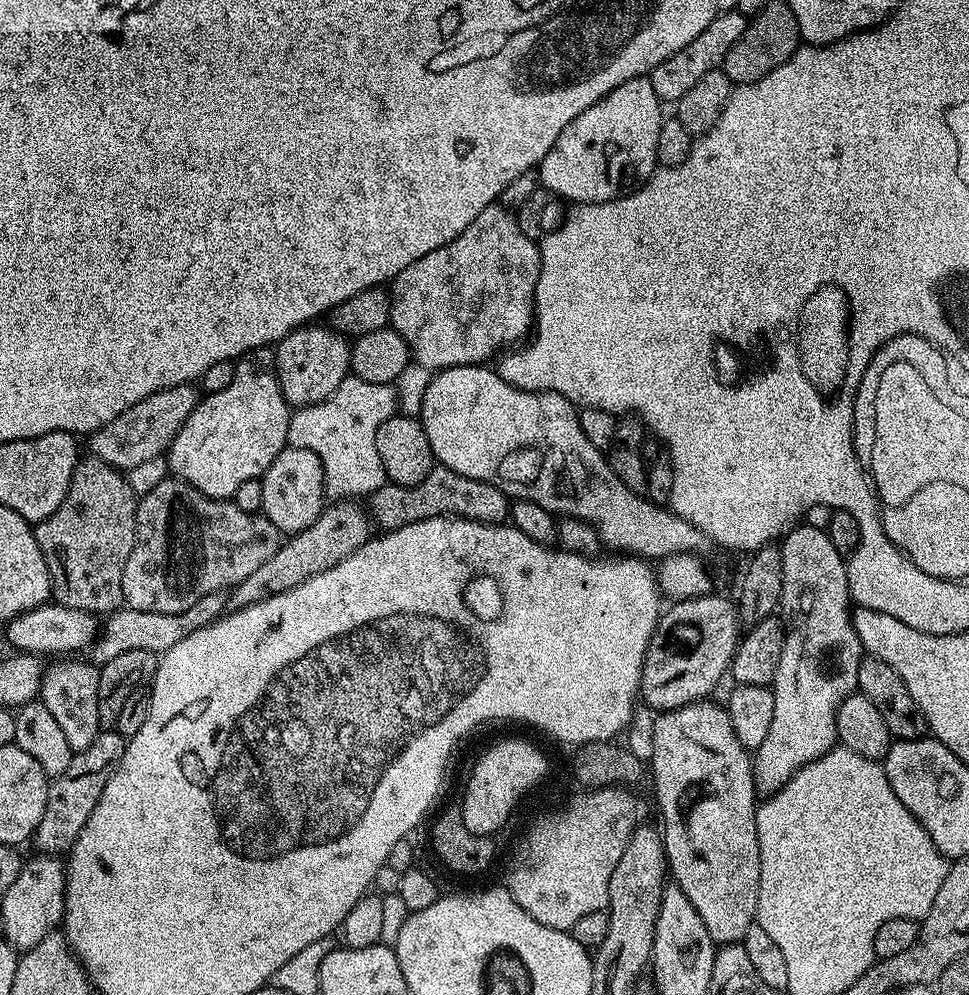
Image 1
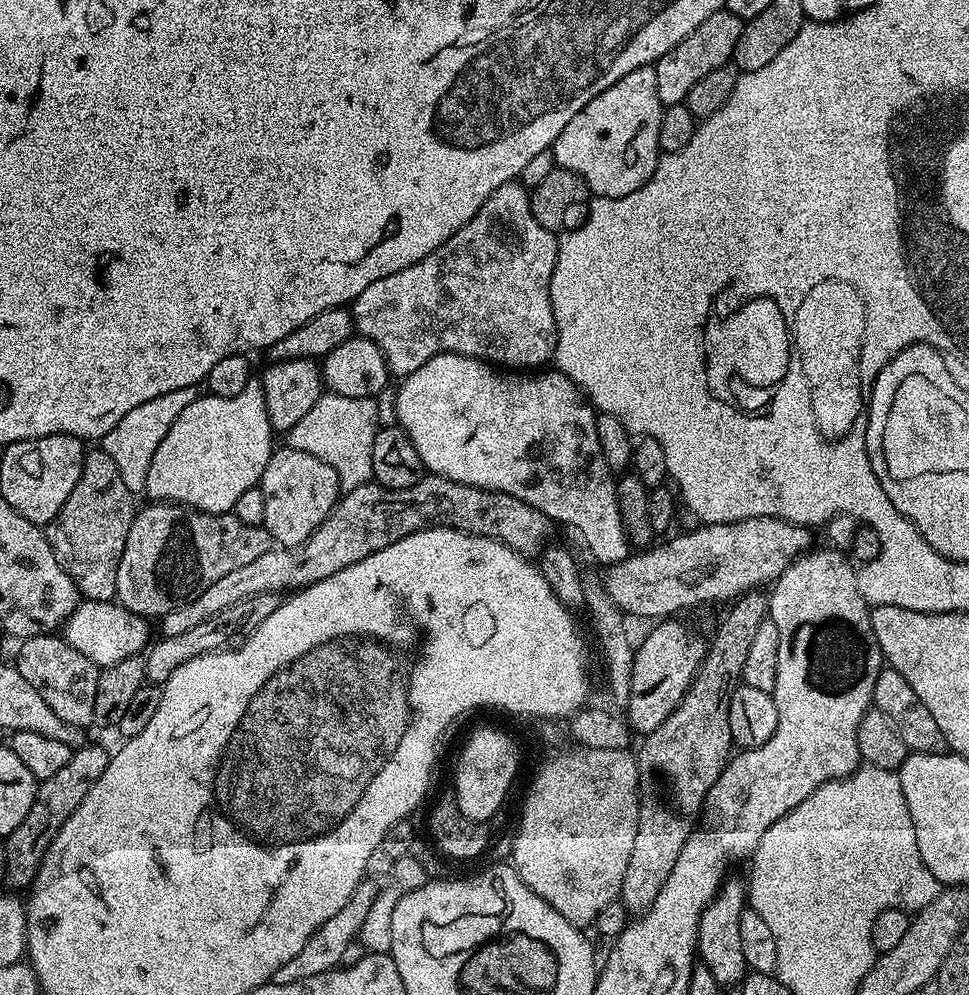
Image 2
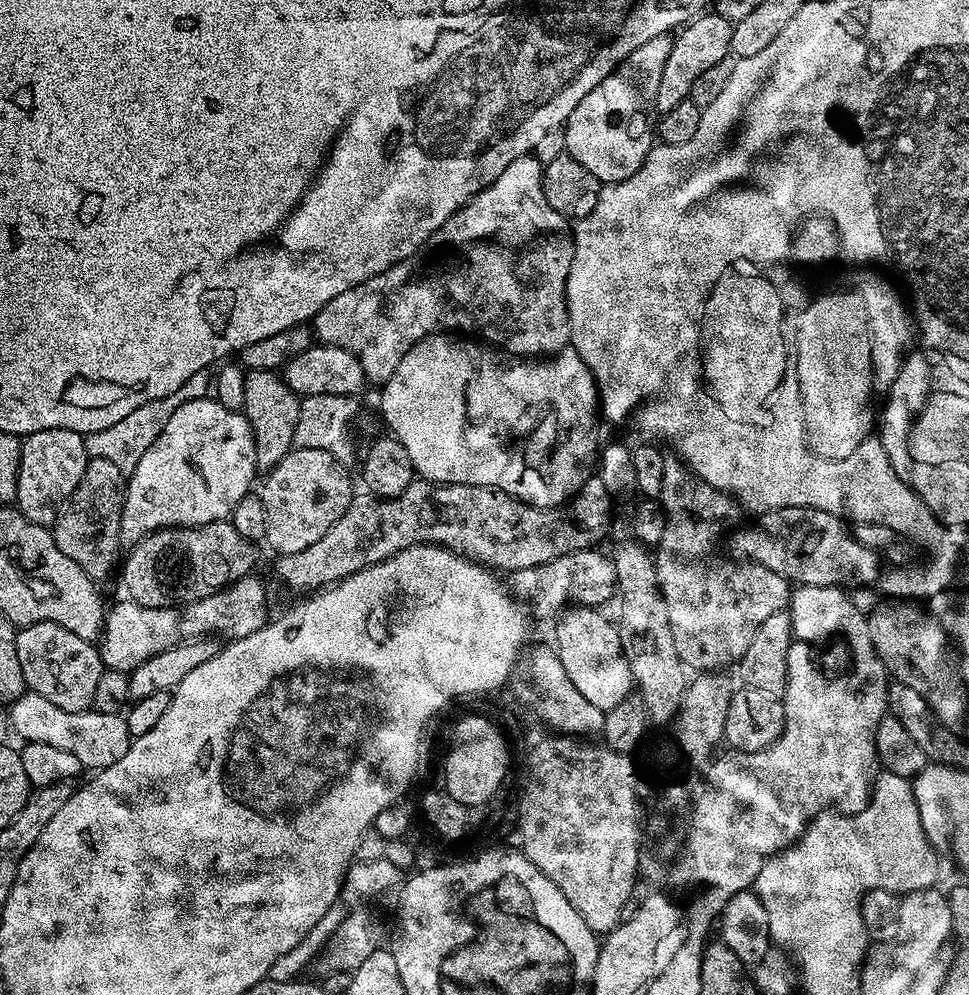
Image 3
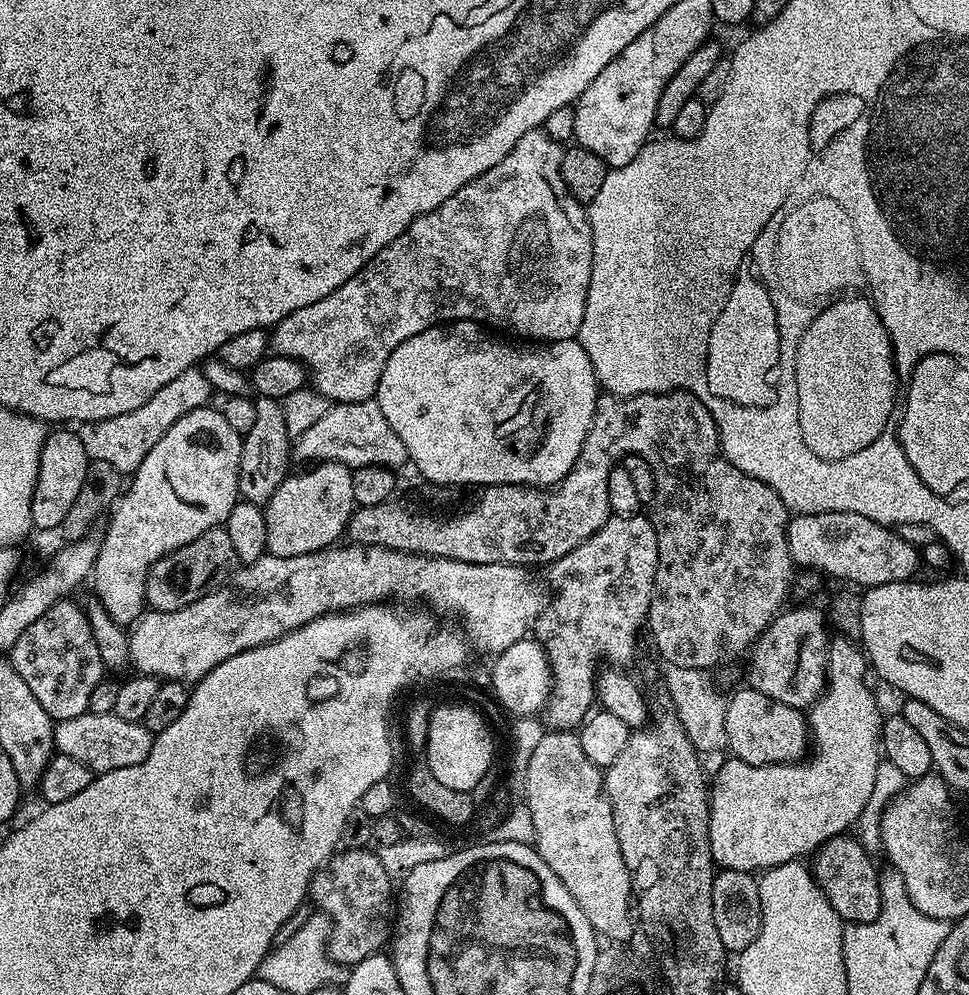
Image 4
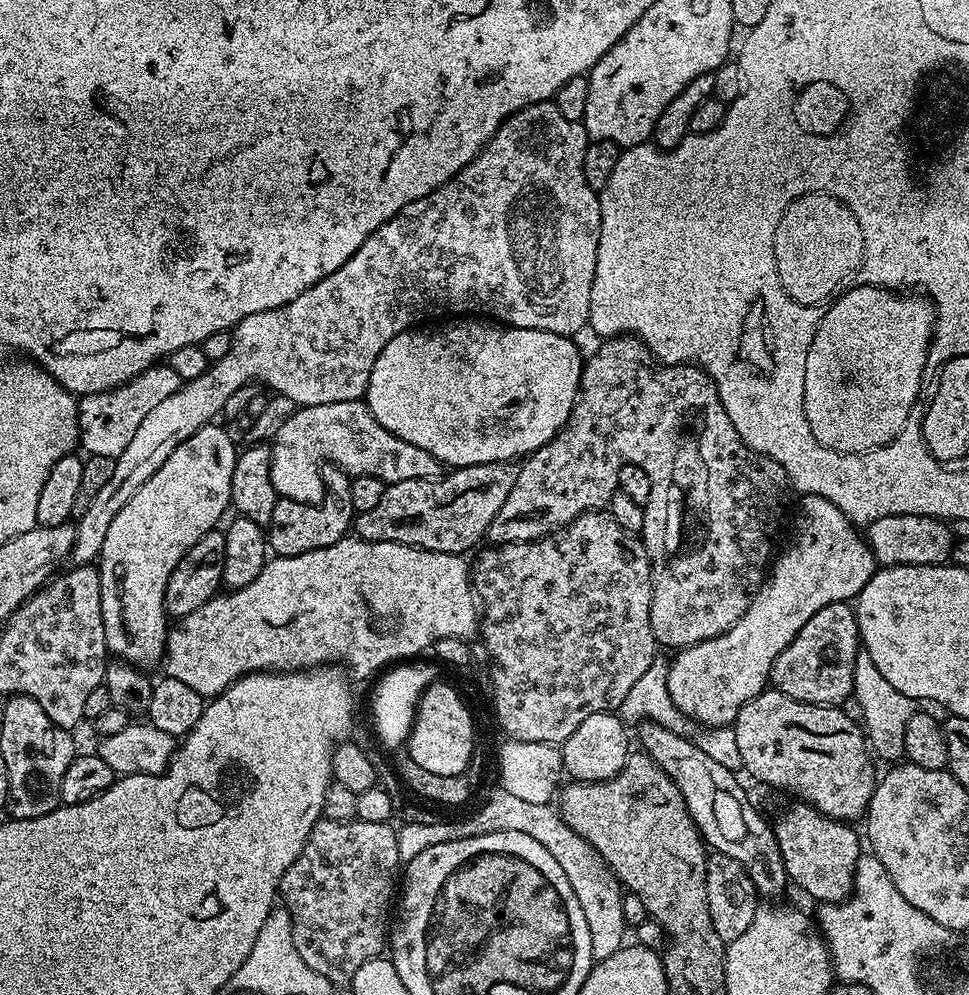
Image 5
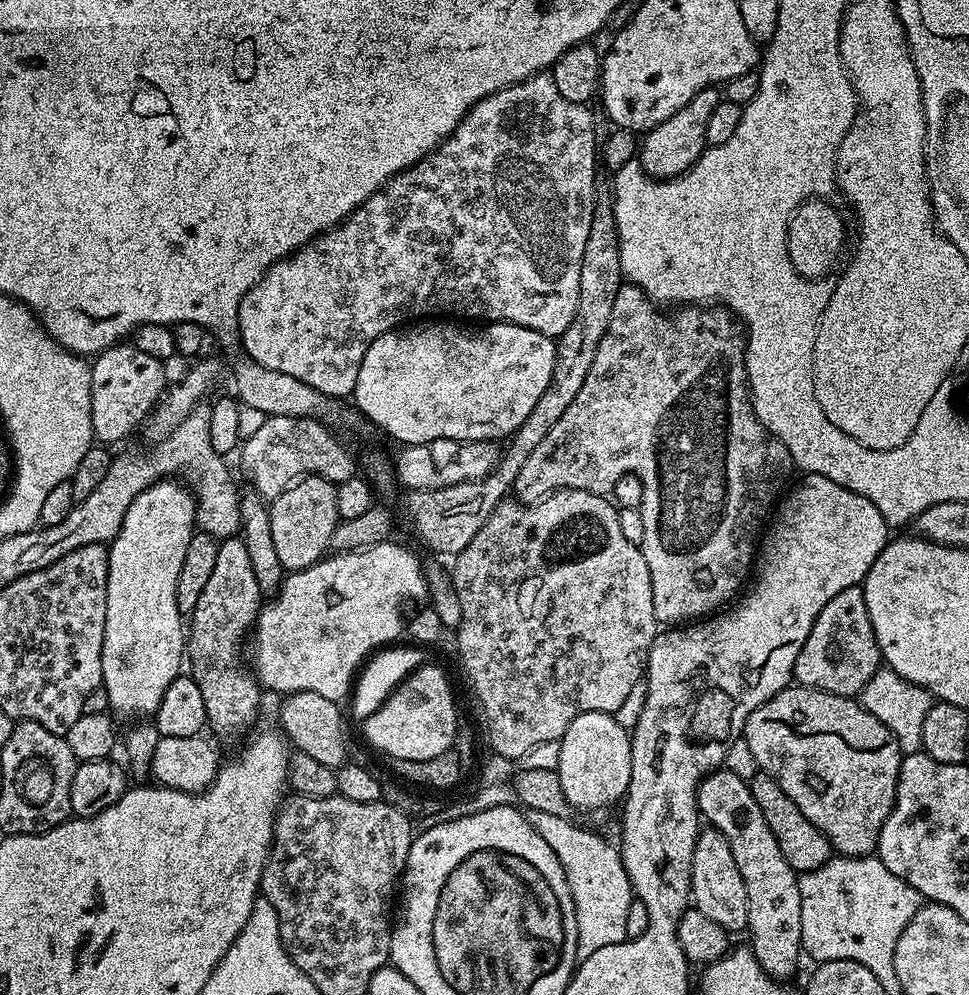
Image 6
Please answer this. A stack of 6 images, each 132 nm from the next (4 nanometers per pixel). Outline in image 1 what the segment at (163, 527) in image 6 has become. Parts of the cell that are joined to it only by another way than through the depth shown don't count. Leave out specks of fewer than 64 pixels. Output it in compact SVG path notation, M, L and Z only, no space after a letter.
M253 348L236 364L234 382L230 382L226 390L207 393L172 439L166 453L171 475L177 480L185 480L190 486L215 500L235 497L242 482L261 479L270 462L278 458L282 449L289 447L288 431L291 417L290 406L284 400L276 377L276 357L273 349Z

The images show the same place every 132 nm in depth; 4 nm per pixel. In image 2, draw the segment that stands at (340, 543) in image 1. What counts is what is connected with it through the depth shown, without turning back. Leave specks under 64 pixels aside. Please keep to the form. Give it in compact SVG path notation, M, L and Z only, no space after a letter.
M279 592L254 594L254 598L242 598L242 602L234 602L234 606L226 606L226 610L214 614L206 622L202 622L199 626L193 626L183 634L157 639L157 644L155 641L143 657L145 677L153 684L163 685L164 681L170 678L170 674L174 674L174 670L178 670L178 666L190 662L190 658L198 658L207 652L219 652L227 649L233 643L231 640L239 632L251 634L258 626L262 626L262 622L266 622L266 618L270 618L270 614L274 614L274 610L278 610L281 603L282 596Z

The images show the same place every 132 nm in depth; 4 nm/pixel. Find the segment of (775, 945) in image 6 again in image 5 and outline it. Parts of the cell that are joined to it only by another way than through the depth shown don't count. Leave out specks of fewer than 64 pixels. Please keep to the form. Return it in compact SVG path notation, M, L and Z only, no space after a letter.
M651 722L641 723L639 728L641 744L639 744L639 747L655 760L658 767L674 782L674 786L678 786L678 790L686 802L686 810L690 810L690 818L694 818L696 828L700 831L700 835L704 837L707 847L712 852L726 854L730 858L734 858L734 862L741 864L746 870L746 874L750 874L756 891L761 897L772 898L768 896L782 895L784 887L789 887L790 881L784 869L782 854L778 850L776 833L770 820L767 820L752 805L747 790L740 785L739 779L741 777L726 766L721 766L715 758L710 758L704 751L698 750L695 739L688 737L687 740L686 737L680 736L679 731L671 732L666 730L666 726L658 726Z

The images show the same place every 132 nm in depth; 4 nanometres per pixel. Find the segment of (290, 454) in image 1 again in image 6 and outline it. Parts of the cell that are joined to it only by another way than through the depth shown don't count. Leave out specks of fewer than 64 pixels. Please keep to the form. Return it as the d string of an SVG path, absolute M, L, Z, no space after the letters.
M307 475L273 498L268 513L270 531L274 534L274 547L278 550L278 562L282 562L285 573L314 566L329 551L328 543L341 521L336 485L321 476Z

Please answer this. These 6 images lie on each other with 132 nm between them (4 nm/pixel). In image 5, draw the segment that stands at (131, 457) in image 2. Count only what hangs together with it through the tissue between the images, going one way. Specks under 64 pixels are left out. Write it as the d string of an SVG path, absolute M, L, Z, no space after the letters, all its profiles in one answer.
M167 364L152 365L142 374L135 376L130 382L110 391L92 392L79 399L80 444L85 453L91 456L110 457L116 459L126 450L134 438L143 419L155 407L177 392L182 381L172 367Z

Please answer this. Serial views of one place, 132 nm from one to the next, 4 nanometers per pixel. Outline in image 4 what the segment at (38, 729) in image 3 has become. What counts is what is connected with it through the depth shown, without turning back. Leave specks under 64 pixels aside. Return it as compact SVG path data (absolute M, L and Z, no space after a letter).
M83 712L78 718L59 721L55 725L55 751L62 756L78 758L86 766L90 766L93 773L99 774L118 770L126 766L138 766L150 754L154 734L144 727L143 723L125 722L112 714L94 714Z

